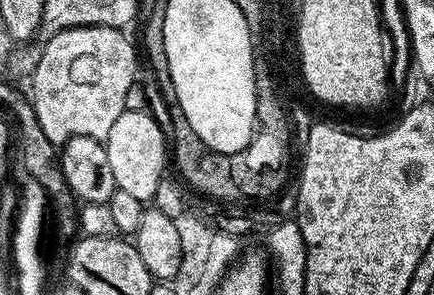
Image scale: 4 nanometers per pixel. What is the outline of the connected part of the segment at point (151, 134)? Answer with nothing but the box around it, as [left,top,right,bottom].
[103,110,167,201]

